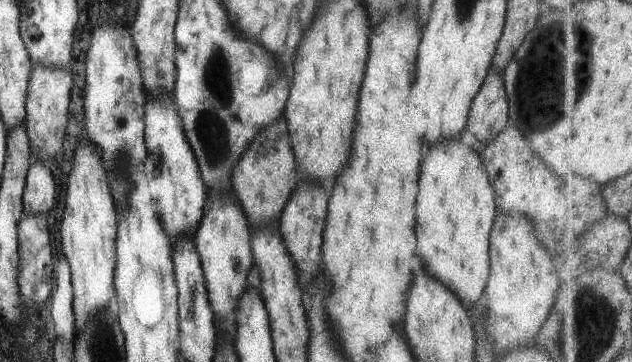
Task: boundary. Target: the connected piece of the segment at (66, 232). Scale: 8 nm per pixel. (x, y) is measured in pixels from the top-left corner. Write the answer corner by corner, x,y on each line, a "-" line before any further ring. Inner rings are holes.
81,132
73,154
71,154
71,170
67,176
67,197
61,224
59,224
61,249
70,267
70,282
72,285
72,310
74,313
74,326
78,331
86,318
96,309
107,307
108,299
113,295
112,277
114,268
114,239
116,234
115,204
109,189
106,169
103,168
102,155
85,132

